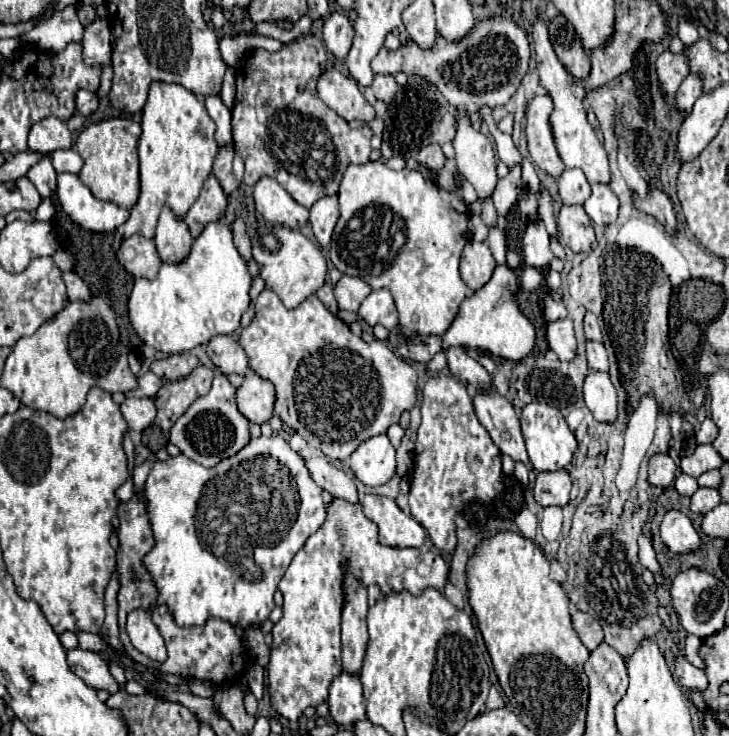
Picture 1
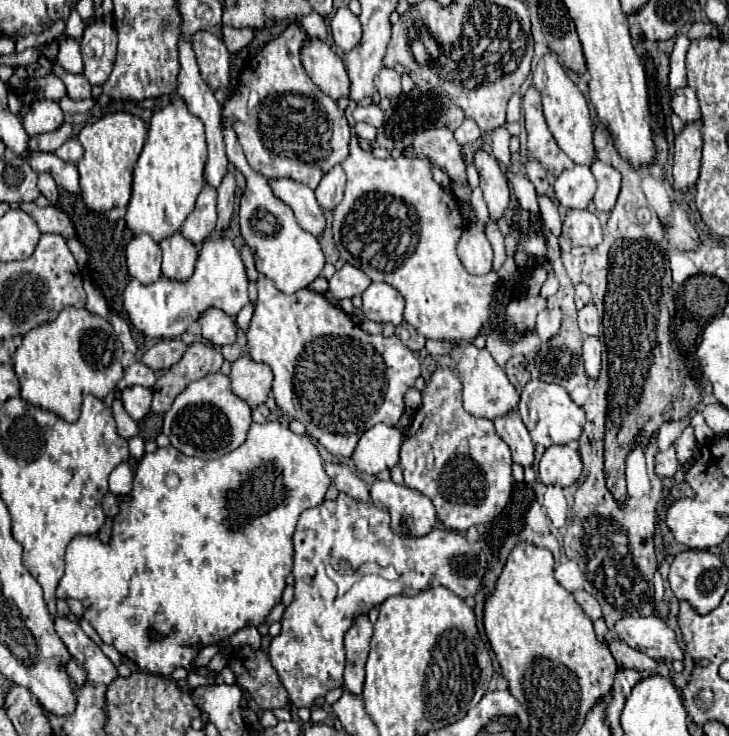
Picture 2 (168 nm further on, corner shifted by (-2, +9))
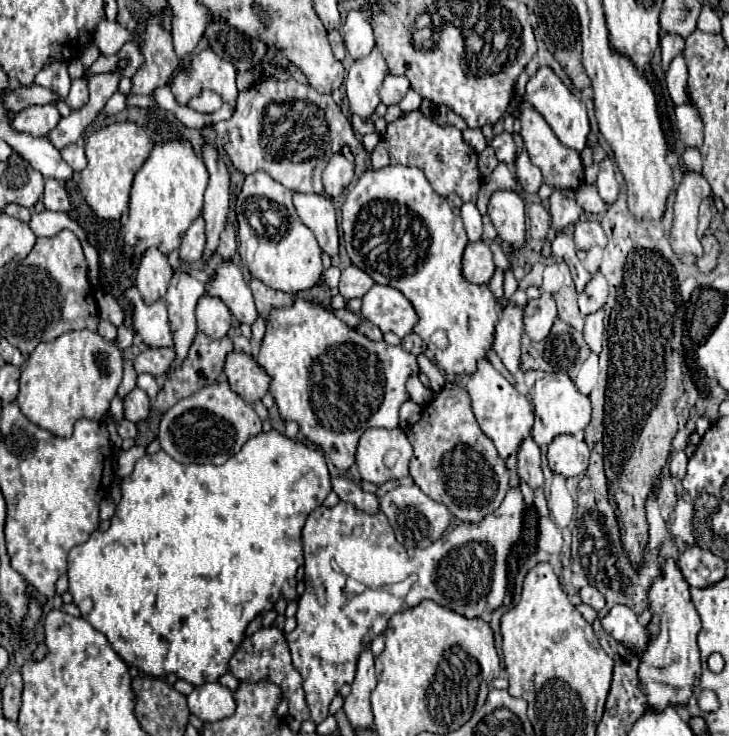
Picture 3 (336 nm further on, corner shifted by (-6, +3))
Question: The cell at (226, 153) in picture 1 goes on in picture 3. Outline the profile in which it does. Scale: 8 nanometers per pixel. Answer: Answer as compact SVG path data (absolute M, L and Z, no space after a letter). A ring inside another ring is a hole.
M227 221L221 237L219 237L219 247L217 247L217 253L223 257L223 259L233 259L237 251L237 231L235 231L235 225L231 221Z

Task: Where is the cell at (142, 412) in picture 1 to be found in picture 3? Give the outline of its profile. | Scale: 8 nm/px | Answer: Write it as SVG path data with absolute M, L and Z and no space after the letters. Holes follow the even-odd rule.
M135 387L135 389L125 397L125 401L123 401L123 405L125 405L125 419L129 419L129 421L133 421L133 423L147 419L147 417L149 417L149 409L151 409L149 403L151 403L151 401L149 401L149 395L147 395L143 389Z

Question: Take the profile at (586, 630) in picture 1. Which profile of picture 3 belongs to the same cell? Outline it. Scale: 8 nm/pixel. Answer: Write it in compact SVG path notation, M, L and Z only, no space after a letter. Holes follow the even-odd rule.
M587 585L579 591L579 599L581 599L581 603L591 605L595 611L601 611L605 607L605 597L591 585Z

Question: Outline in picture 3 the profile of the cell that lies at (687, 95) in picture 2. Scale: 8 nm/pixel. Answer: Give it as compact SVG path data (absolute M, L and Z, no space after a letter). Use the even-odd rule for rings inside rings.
M685 103L677 107L675 113L677 113L677 129L681 135L681 141L689 147L701 147L703 123L699 121L699 113L695 113L695 107L691 103Z

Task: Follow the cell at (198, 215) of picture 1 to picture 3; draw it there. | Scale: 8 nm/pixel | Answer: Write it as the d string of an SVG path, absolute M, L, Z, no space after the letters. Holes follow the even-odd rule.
M197 217L191 223L191 227L187 229L187 233L183 235L183 243L179 247L181 261L193 263L193 261L201 259L205 243L207 243L207 235L205 235L205 229L203 229L203 217Z

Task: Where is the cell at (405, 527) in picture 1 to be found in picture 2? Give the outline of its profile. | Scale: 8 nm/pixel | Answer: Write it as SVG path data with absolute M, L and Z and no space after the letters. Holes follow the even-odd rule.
M375 481L371 487L371 501L389 511L391 529L403 537L423 537L435 523L437 513L429 497L393 481Z

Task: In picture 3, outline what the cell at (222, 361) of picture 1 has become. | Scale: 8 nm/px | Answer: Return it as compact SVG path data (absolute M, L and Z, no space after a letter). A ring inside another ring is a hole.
M203 295L197 303L197 327L213 341L217 341L219 337L227 337L231 329L231 313L227 305L217 297Z

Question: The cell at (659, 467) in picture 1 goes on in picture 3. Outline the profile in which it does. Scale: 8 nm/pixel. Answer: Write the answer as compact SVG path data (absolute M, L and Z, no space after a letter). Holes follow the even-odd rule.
M675 451L671 455L671 461L669 461L669 473L671 473L671 477L683 479L685 477L685 467L687 467L687 455L683 451Z

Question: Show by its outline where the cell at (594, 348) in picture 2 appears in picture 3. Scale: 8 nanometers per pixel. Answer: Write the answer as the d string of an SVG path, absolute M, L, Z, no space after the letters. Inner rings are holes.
M603 309L585 317L585 329L583 329L585 343L589 349L599 355L601 353L601 341L603 341Z

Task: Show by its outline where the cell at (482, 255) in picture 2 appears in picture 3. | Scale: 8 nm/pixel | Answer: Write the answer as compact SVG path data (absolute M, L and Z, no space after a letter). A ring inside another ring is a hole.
M475 241L465 247L463 255L463 275L469 283L489 283L493 277L495 263L493 263L493 253L485 241Z

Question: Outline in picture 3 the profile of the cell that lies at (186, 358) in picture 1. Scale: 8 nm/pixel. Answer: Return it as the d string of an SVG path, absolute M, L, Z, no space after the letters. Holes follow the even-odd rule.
M165 347L165 349L147 349L141 355L137 355L133 367L137 373L149 373L153 377L165 375L175 361L175 349Z

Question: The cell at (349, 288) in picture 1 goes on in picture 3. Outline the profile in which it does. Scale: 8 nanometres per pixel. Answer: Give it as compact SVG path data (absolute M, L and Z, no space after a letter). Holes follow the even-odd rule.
M349 265L343 273L341 273L341 281L339 281L339 293L349 301L355 297L363 297L371 287L375 285L375 281L361 271L355 265Z

